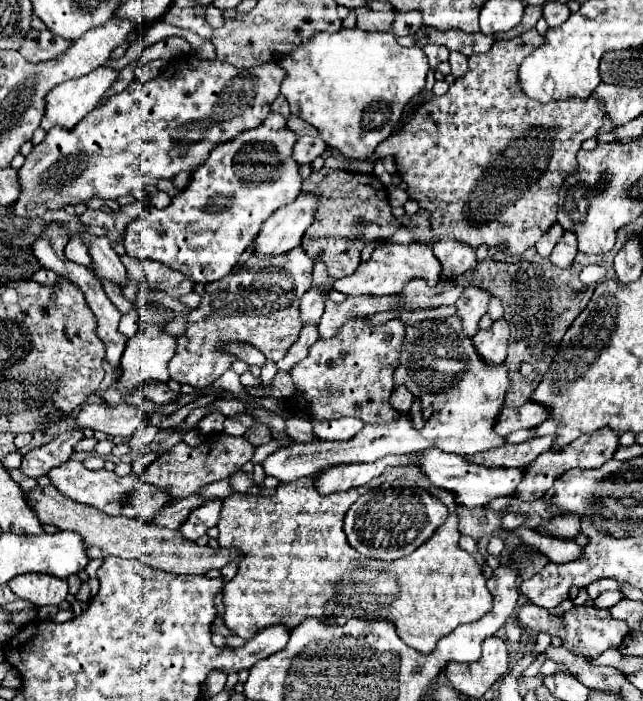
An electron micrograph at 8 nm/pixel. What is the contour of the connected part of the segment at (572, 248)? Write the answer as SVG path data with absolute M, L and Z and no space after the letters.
M564 232L562 240L556 244L554 252L550 254L550 262L556 264L558 268L568 268L574 258L578 254L578 242L576 242L576 234L572 232Z

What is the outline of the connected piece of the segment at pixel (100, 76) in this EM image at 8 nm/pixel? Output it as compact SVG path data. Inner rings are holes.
M100 66L100 68L92 70L90 74L78 78L78 80L68 80L68 82L54 86L54 90L50 90L50 94L46 94L46 110L44 110L40 126L44 130L50 130L54 126L62 126L62 128L76 126L90 110L96 108L96 104L100 102L100 98L104 96L104 92L112 86L112 82L116 78L118 78L118 72Z

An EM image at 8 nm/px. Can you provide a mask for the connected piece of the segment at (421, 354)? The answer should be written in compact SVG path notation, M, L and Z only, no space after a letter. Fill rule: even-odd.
M456 316L446 320L424 320L414 328L406 326L406 340L402 346L400 366L394 372L394 384L404 384L420 400L422 408L432 406L434 412L422 430L414 428L412 416L400 416L398 420L380 426L366 424L348 442L314 440L310 444L294 442L284 446L266 458L262 468L266 476L274 476L280 482L292 482L296 478L316 474L316 470L324 470L326 466L376 462L388 454L410 454L432 446L458 456L472 456L498 448L504 444L504 438L494 434L494 422L502 408L508 382L508 370L504 364L490 368L478 358L472 340L464 336Z

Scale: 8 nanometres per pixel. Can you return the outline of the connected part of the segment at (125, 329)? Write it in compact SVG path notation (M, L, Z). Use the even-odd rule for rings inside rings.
M134 308L130 314L126 314L126 316L120 318L118 330L120 330L126 338L132 338L132 336L134 336L134 320L138 322L138 310L136 310L136 308Z

